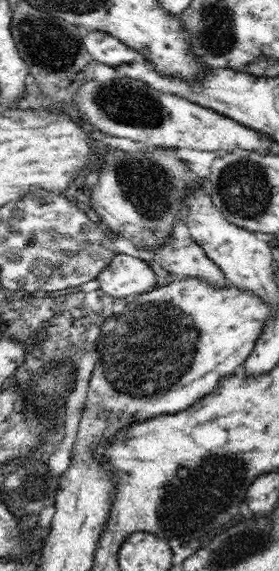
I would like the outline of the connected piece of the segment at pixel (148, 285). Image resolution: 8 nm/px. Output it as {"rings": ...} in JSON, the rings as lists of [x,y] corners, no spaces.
{"rings":[[[116,254],[98,277],[100,290],[124,300],[131,294],[143,294],[156,289],[157,276],[148,262],[129,255]]]}

